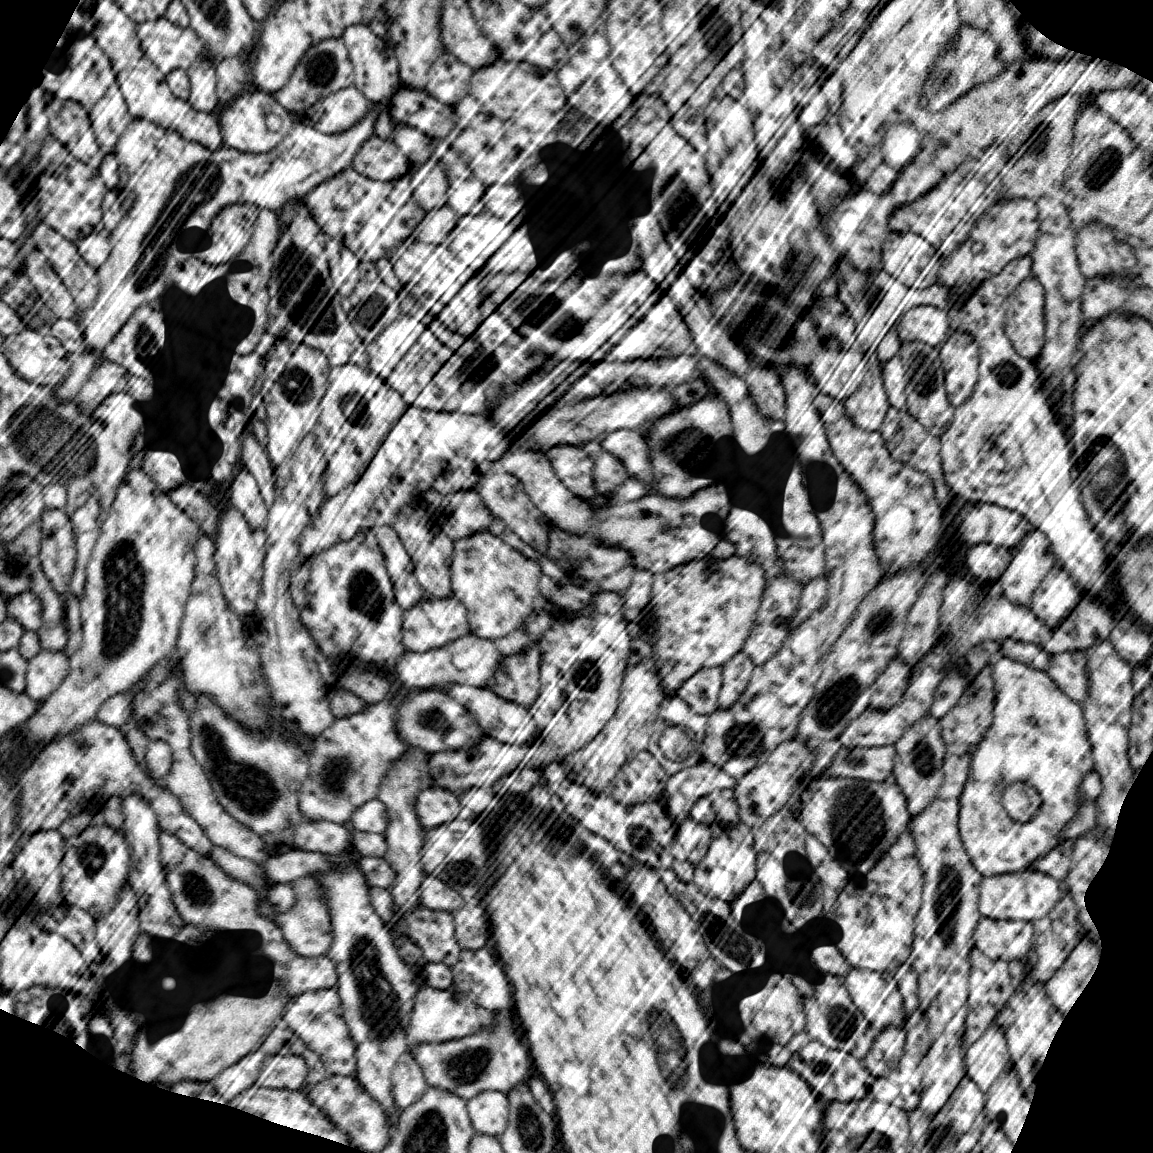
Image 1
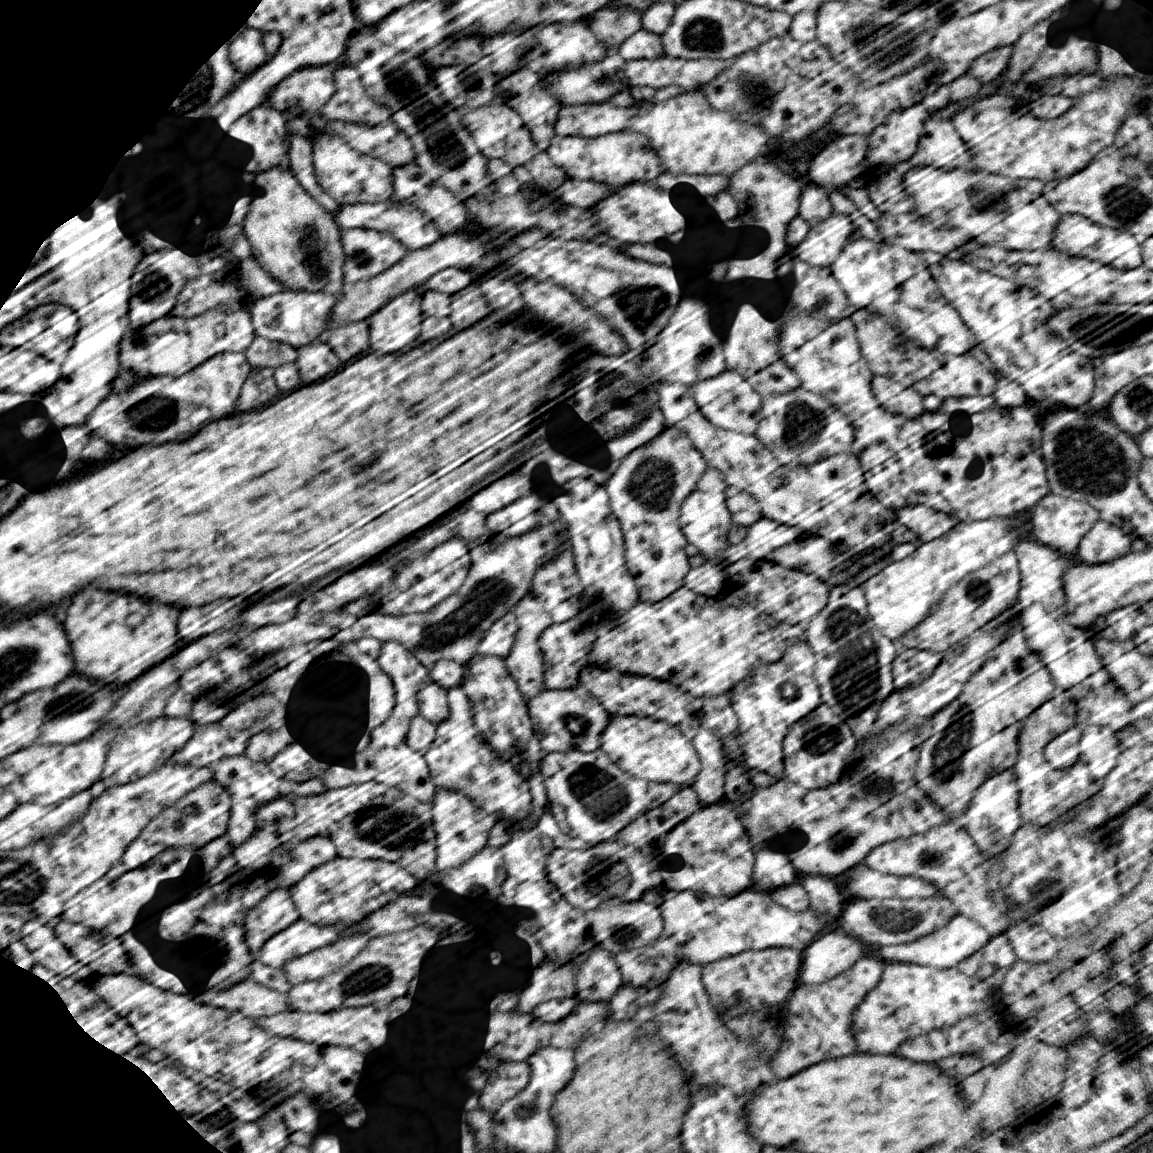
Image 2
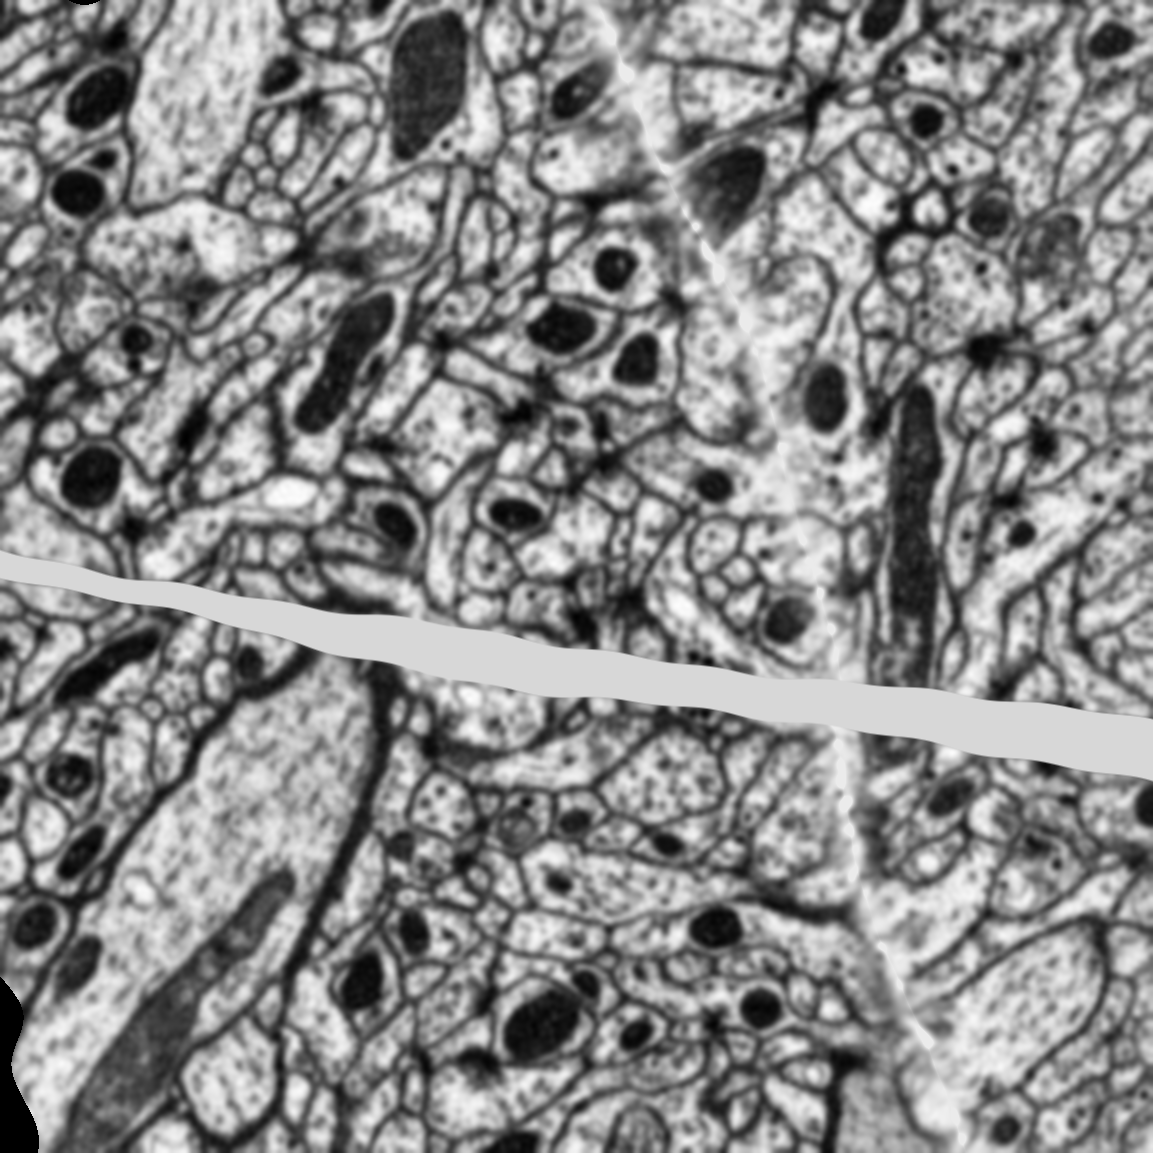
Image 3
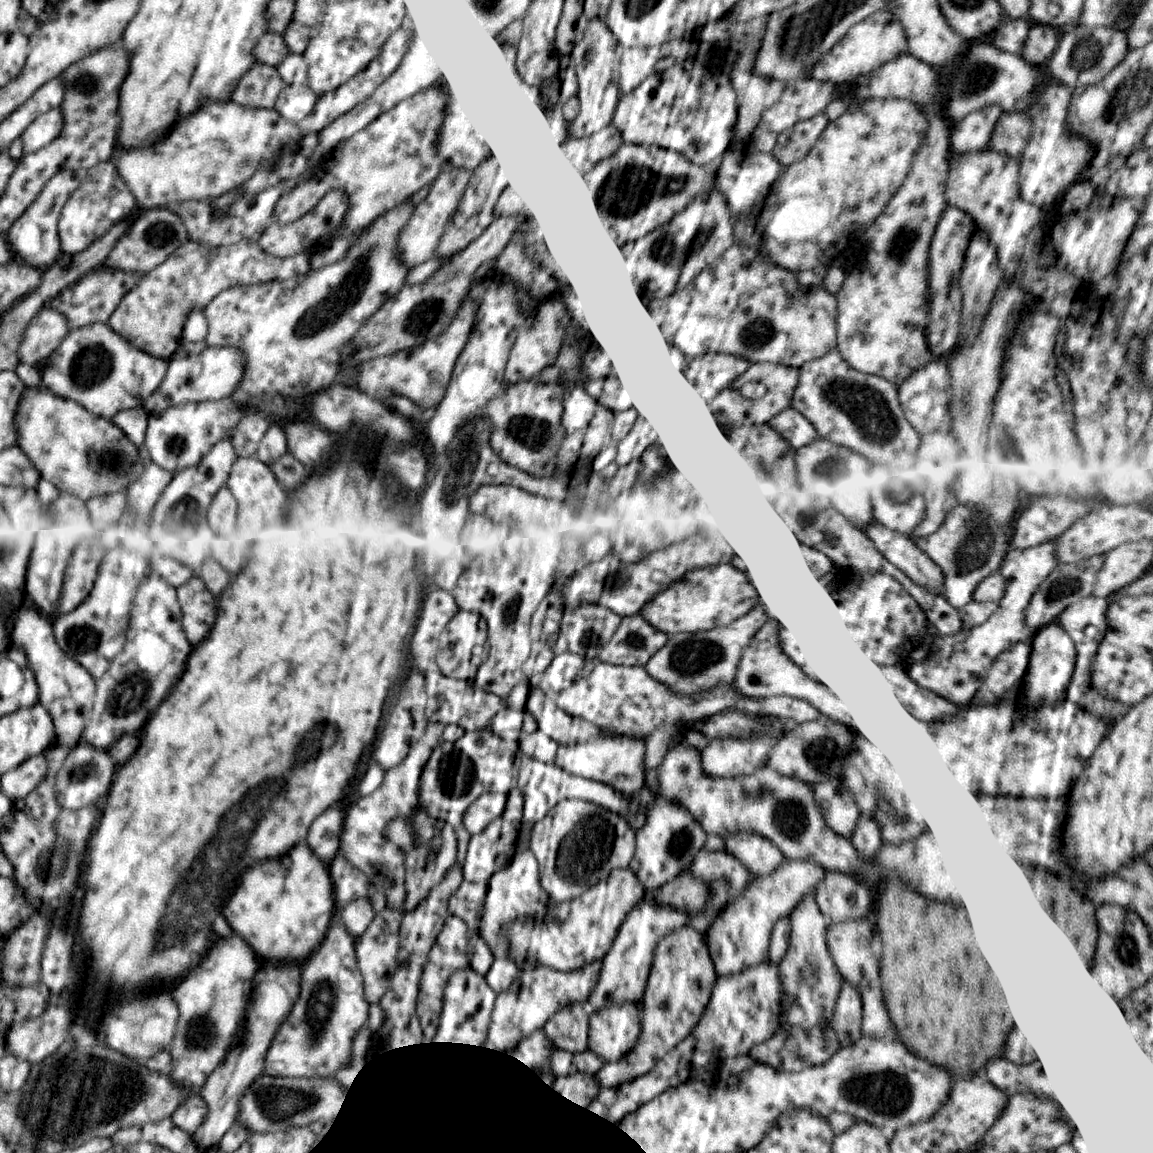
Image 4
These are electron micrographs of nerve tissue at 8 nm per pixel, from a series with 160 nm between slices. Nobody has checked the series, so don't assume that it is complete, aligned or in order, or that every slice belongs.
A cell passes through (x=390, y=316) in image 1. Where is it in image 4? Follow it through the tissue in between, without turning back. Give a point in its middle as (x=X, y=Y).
(x=794, y=142)

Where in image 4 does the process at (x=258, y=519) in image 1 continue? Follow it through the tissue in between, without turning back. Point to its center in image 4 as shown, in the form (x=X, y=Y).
(x=598, y=58)

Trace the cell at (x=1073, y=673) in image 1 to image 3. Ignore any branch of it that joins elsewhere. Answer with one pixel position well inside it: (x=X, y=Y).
(x=742, y=1109)

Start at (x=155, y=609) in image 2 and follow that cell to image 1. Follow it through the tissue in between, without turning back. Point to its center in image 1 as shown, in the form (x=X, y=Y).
(x=774, y=1111)

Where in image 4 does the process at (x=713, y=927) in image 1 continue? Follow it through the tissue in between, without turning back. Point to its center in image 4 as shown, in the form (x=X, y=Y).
(x=425, y=869)

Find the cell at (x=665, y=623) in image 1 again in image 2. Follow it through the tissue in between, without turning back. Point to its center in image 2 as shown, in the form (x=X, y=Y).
(x=652, y=751)

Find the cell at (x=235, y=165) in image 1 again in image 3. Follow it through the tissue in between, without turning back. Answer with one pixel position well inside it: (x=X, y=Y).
(x=741, y=8)

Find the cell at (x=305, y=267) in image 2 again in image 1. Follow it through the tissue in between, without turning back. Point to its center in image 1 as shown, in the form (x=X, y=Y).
(x=234, y=1024)

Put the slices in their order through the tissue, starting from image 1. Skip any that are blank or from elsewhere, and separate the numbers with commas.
1, 3, 4, 2

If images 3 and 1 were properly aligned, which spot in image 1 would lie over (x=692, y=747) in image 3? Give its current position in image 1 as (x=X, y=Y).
(x=714, y=566)

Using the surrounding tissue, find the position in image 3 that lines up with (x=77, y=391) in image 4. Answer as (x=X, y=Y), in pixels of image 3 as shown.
(x=81, y=506)

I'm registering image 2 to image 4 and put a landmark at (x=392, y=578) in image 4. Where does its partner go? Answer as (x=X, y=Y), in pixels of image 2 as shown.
(x=435, y=479)

